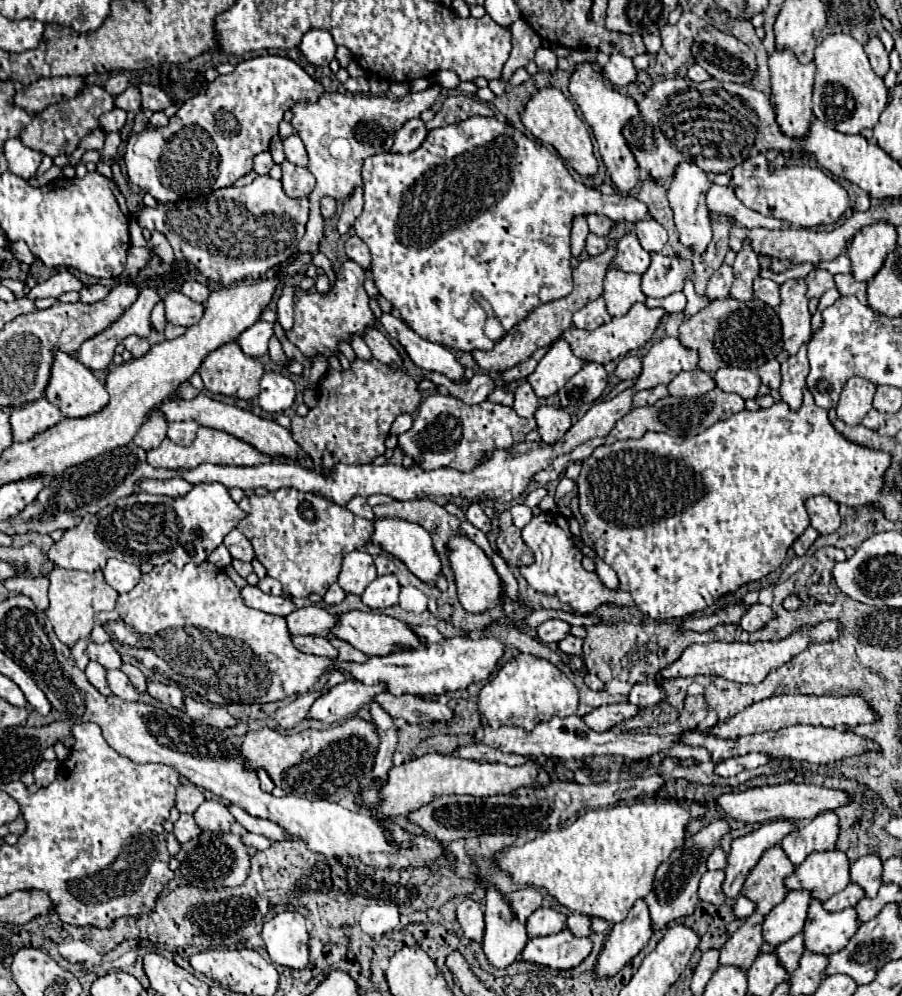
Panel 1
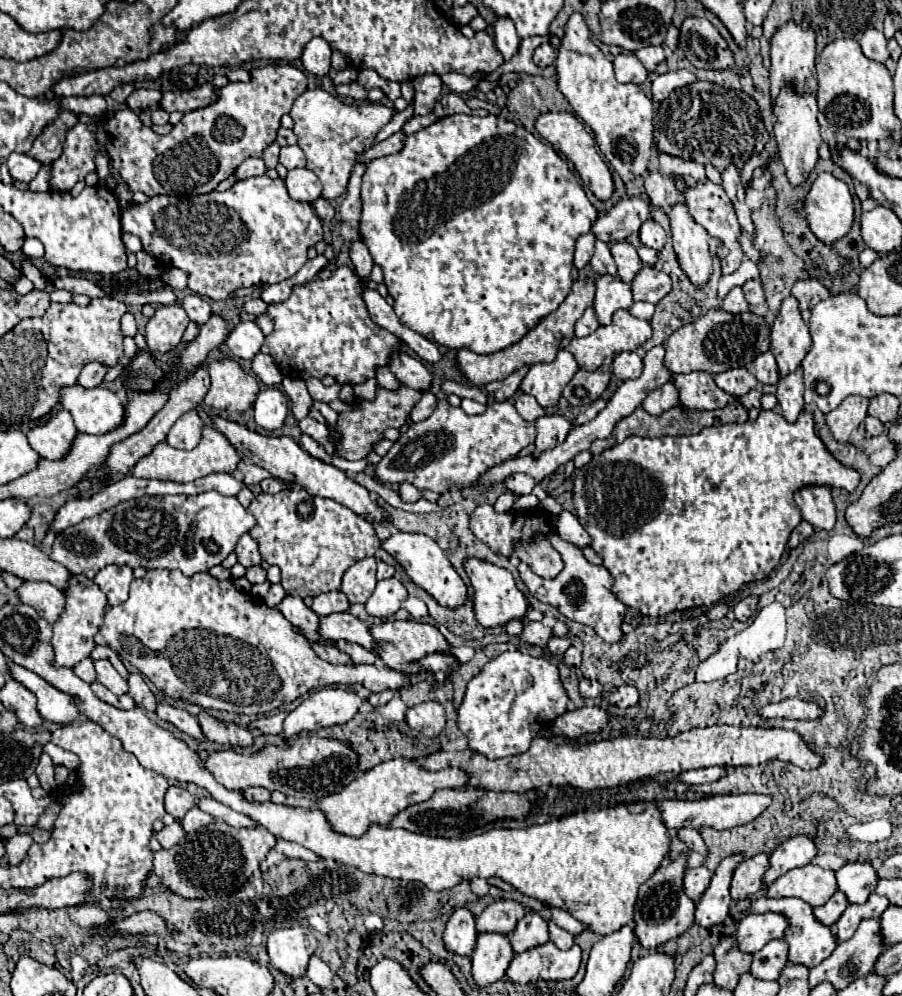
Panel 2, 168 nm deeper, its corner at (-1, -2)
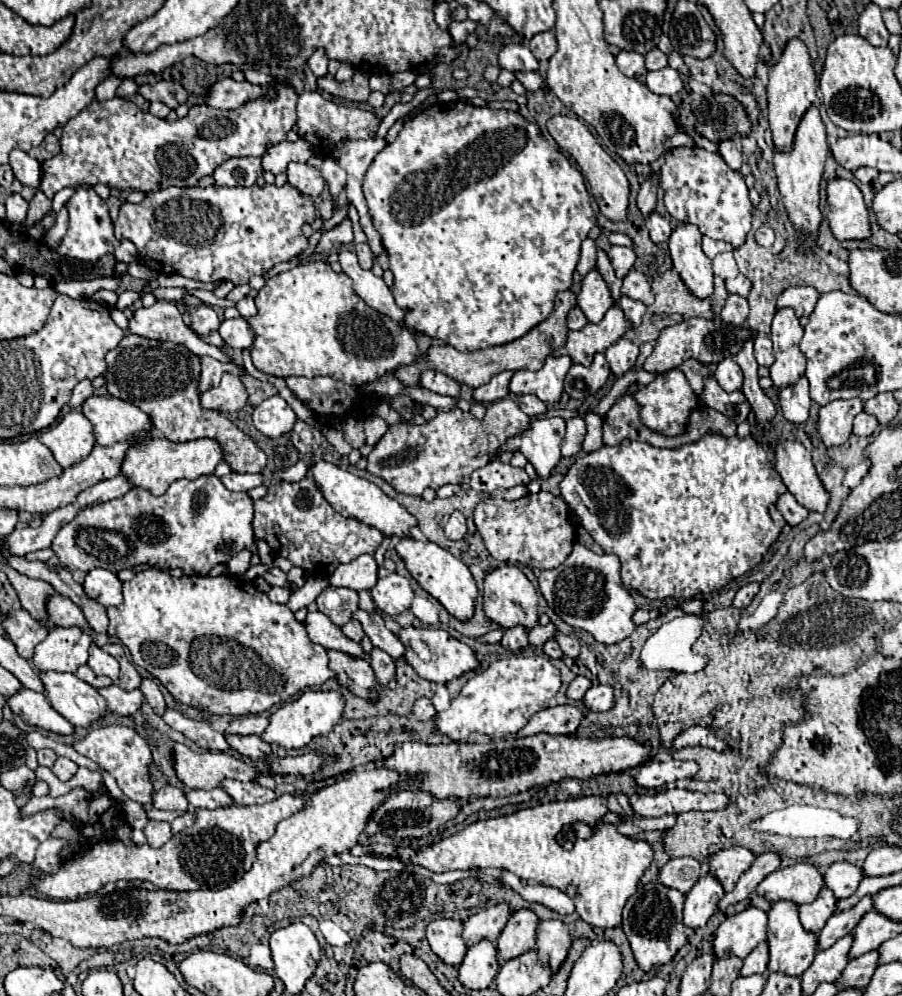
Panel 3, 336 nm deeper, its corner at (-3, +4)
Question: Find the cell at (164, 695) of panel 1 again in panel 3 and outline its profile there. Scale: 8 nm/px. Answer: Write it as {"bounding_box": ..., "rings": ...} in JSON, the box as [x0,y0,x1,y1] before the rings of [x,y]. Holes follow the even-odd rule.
{"bounding_box":[162,709,228,751],"rings":[[[168,709],[162,719],[176,731],[184,733],[190,741],[194,741],[198,747],[202,749],[210,749],[210,751],[224,751],[228,749],[228,743],[224,739],[222,733],[214,731],[212,725],[208,721],[194,721],[194,719],[188,719],[184,717],[182,713],[174,711],[174,709]]]}

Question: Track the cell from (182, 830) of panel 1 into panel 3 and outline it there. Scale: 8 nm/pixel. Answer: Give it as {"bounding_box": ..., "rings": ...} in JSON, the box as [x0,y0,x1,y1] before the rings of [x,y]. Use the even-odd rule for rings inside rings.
{"bounding_box":[144,821,172,847],"rings":[[[148,821],[148,825],[144,827],[144,833],[148,837],[150,847],[162,847],[172,837],[170,823],[164,823],[164,821]]]}

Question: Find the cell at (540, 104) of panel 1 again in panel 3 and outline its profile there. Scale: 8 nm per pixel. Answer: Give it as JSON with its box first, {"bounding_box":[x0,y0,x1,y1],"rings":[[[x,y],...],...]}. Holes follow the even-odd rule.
{"bounding_box":[546,115,630,221],"rings":[[[568,115],[550,117],[546,127],[548,127],[550,135],[554,137],[554,141],[560,145],[560,149],[566,151],[568,155],[572,155],[574,161],[578,163],[582,175],[590,183],[592,195],[596,197],[596,203],[598,203],[600,211],[612,221],[624,219],[626,217],[626,207],[628,207],[628,193],[630,193],[628,179],[626,179],[624,171],[620,169],[620,165],[600,147],[598,139],[588,131],[588,127],[578,117],[568,117]]]}

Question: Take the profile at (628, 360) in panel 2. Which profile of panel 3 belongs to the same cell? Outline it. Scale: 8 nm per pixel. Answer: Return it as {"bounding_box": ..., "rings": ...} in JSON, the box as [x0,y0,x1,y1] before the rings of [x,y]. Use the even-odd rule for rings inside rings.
{"bounding_box":[606,337,638,375],"rings":[[[622,337],[620,341],[616,341],[614,345],[610,345],[606,351],[606,361],[610,363],[610,369],[614,375],[624,375],[626,371],[630,371],[636,363],[638,357],[638,345],[634,345],[630,339]]]}

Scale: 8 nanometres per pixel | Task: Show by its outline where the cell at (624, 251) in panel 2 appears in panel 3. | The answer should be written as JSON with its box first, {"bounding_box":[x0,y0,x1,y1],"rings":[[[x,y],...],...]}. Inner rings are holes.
{"bounding_box":[608,245,636,277],"rings":[[[614,245],[610,251],[608,251],[608,257],[616,269],[616,277],[624,277],[632,267],[634,267],[634,261],[636,261],[636,253],[634,249],[630,247],[618,247]]]}

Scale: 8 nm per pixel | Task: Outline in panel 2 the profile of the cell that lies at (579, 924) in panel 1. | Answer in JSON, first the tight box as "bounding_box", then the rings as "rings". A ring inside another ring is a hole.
{"bounding_box":[548,921,574,949],"rings":[[[552,921],[548,923],[548,931],[550,931],[550,941],[558,947],[558,949],[570,949],[574,945],[574,935],[570,935],[568,931],[564,931],[562,927],[554,925]]]}

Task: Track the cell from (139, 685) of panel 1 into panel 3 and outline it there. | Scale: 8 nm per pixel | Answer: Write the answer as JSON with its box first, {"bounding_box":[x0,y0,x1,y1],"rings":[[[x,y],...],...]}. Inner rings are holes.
{"bounding_box":[140,679,166,715],"rings":[[[142,679],[142,685],[140,685],[140,691],[144,693],[148,705],[154,709],[156,715],[162,715],[166,711],[166,703],[164,703],[164,697],[160,693],[160,687],[156,685],[154,679]]]}

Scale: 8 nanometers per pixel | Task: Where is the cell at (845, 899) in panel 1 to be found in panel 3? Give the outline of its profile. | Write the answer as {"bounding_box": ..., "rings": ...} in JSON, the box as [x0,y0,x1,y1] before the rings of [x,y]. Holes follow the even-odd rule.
{"bounding_box":[800,887,838,933],"rings":[[[824,887],[814,903],[800,907],[800,921],[802,921],[804,929],[818,933],[824,927],[826,919],[834,913],[836,903],[838,903],[838,899],[834,899],[834,893],[828,887]]]}

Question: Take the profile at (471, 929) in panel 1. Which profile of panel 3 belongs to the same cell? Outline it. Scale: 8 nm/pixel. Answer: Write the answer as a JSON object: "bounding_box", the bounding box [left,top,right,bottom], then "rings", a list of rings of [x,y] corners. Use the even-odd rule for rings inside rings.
{"bounding_box":[426,919,468,967],"rings":[[[438,919],[426,929],[428,943],[432,951],[448,965],[458,967],[468,951],[462,939],[462,921],[458,919]]]}

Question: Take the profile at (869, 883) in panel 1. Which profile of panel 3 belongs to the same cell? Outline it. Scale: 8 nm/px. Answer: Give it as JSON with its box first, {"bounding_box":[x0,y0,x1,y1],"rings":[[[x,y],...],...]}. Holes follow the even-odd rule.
{"bounding_box":[824,863,864,899],"rings":[[[832,863],[830,869],[824,873],[824,883],[834,891],[838,899],[846,899],[854,895],[858,889],[858,883],[864,879],[862,867],[854,863]]]}

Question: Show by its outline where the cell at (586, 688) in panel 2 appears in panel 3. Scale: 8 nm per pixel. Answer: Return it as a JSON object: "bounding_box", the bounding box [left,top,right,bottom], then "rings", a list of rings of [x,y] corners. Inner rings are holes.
{"bounding_box":[566,675,592,701],"rings":[[[578,675],[572,683],[570,683],[570,687],[568,687],[568,691],[566,691],[566,695],[570,697],[570,699],[574,699],[574,701],[580,701],[582,699],[582,695],[586,695],[586,691],[592,687],[592,681],[590,679],[586,679],[584,675]]]}

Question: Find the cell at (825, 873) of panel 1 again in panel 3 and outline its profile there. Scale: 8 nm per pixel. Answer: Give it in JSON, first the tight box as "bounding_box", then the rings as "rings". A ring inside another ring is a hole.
{"bounding_box":[756,861,824,905],"rings":[[[800,861],[770,873],[756,887],[756,893],[760,893],[772,903],[786,899],[804,905],[812,903],[822,887],[824,887],[824,875],[812,863]]]}

